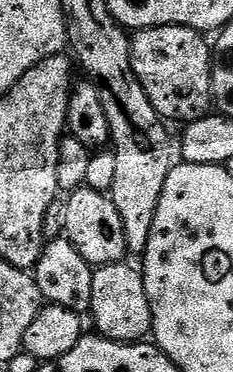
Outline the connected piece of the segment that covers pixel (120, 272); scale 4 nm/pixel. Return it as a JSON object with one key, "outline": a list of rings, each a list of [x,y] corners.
{"outline":[[[130,262],[103,264],[94,268],[92,278],[92,306],[88,313],[94,319],[97,335],[109,340],[133,344],[151,335],[148,294],[144,290],[141,271]]]}

